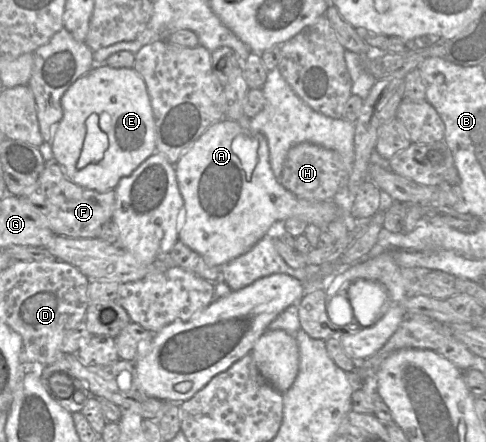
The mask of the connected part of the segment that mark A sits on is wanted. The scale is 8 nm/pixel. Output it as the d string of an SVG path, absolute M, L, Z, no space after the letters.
M222 119L208 127L181 155L174 167L186 210L185 223L178 233L178 240L200 254L208 266L222 266L246 253L267 234L275 222L298 218L326 230L340 215L333 200L309 201L285 189L271 169L265 136L250 131L237 121Z

